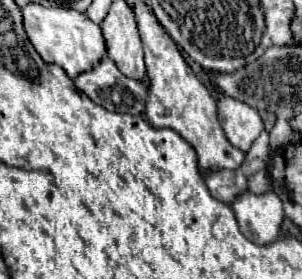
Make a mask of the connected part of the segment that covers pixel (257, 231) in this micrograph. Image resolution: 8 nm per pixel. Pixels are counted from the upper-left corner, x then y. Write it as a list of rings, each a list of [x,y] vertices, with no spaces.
[[[250,190],[236,196],[230,204],[242,234],[256,244],[270,244],[278,238],[284,220],[280,198],[268,190],[264,194],[252,194]]]

